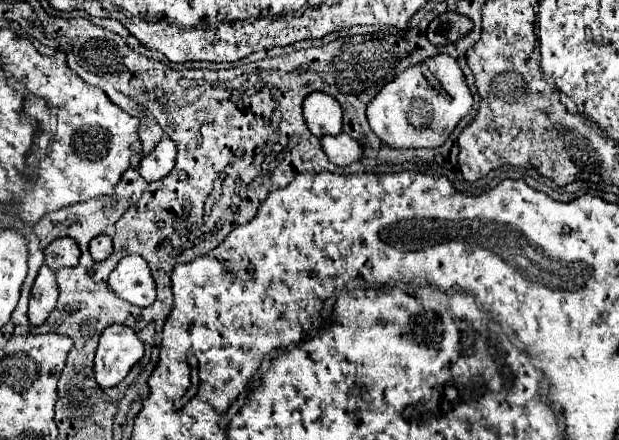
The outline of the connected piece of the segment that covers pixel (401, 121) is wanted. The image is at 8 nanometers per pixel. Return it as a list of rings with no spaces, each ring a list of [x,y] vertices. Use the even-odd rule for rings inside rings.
[[[437,54],[387,82],[367,104],[365,114],[371,130],[389,148],[439,148],[457,122],[471,110],[471,104],[473,96],[455,58]]]

